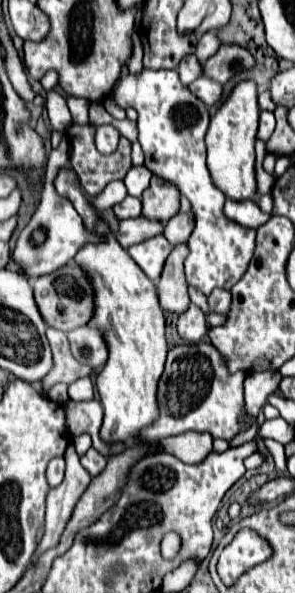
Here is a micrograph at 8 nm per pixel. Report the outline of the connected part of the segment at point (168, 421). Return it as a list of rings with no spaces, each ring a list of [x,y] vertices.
[[[195,343],[195,345],[177,345],[169,351],[165,371],[159,381],[159,421],[155,427],[147,427],[139,439],[165,439],[171,435],[179,435],[185,431],[207,431],[213,439],[231,441],[241,425],[237,419],[243,415],[243,379],[245,375],[227,375],[227,367],[223,367],[223,359],[211,343]]]

